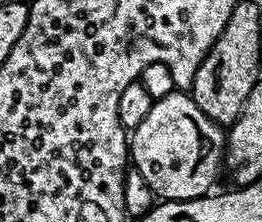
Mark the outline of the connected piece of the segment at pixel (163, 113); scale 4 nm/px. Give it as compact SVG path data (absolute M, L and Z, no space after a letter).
M173 92L162 96L153 101L150 112L142 119L142 124L138 124L136 130L131 131L130 134L130 162L138 172L142 174L143 180L152 190L153 195L157 199L167 200L170 202L185 202L186 200L194 200L195 198L203 198L213 189L212 186L219 180L220 174L222 178L222 171L225 169L224 165L224 149L226 147L226 130L225 127L218 125L214 120L210 120L210 116L206 116L206 112L202 112L202 108L198 108L198 104L194 104L191 93L188 92Z

